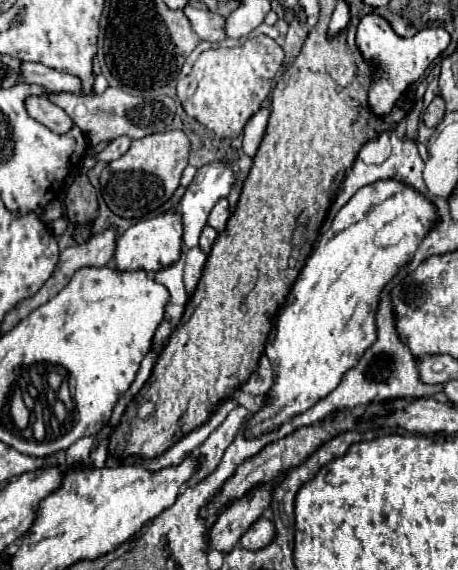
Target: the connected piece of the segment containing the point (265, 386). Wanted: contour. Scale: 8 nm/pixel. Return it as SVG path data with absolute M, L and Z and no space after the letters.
M262 356L260 362L258 362L258 368L250 374L248 382L244 382L244 384L240 386L240 390L258 396L258 394L266 394L266 392L270 390L272 382L274 382L274 378L272 378L272 366L270 366L268 358Z

